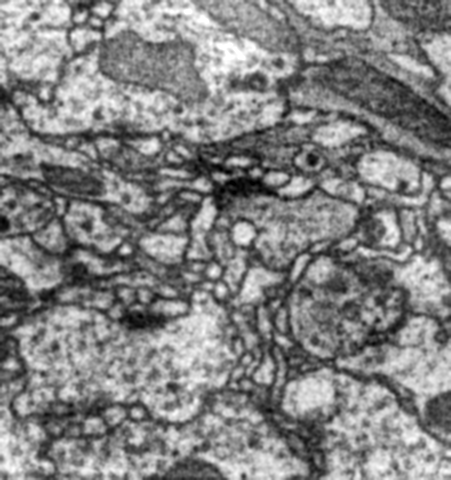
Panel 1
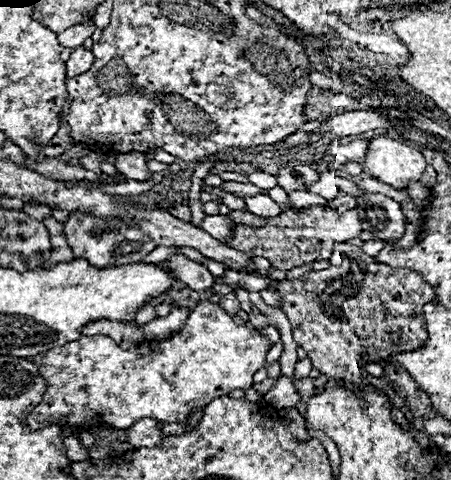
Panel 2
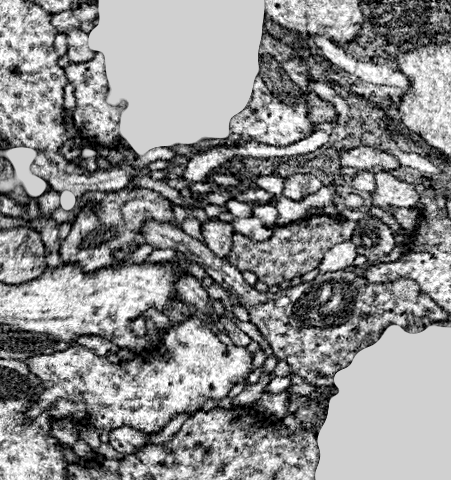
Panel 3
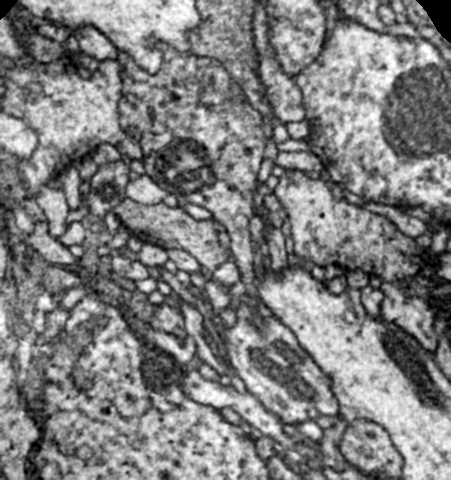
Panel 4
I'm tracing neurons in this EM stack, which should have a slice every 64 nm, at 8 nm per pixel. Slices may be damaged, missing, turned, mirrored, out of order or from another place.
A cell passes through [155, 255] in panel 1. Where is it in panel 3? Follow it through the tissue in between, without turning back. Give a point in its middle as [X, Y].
[188, 288]

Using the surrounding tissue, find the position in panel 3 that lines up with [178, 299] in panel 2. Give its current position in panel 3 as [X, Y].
[168, 309]

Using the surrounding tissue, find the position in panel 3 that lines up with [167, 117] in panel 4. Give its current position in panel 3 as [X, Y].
[380, 314]

